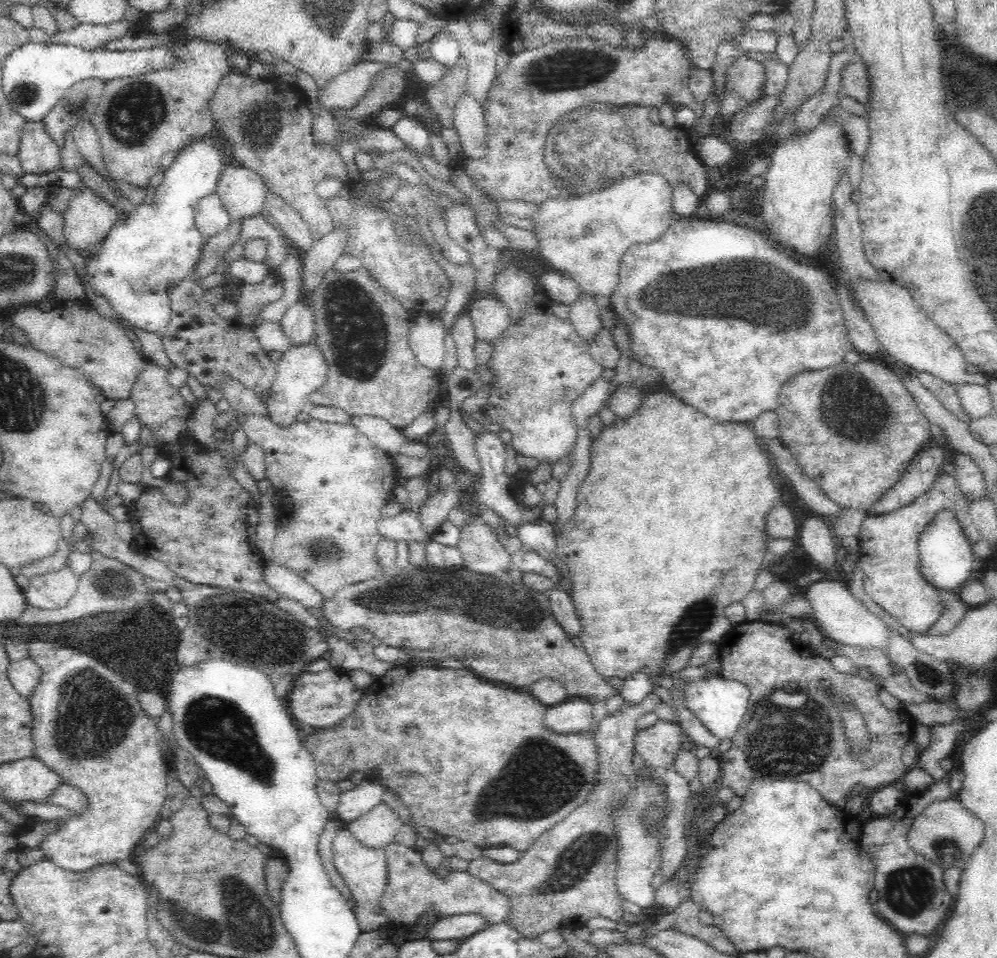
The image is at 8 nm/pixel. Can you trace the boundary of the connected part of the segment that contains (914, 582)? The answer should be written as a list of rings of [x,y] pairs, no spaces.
[[[940,474],[934,480],[932,488],[924,496],[916,498],[912,504],[908,504],[900,510],[892,510],[890,514],[866,516],[866,520],[862,522],[862,530],[858,534],[860,568],[864,572],[862,586],[868,592],[868,596],[882,610],[892,614],[892,618],[900,626],[910,630],[912,634],[918,632],[922,636],[928,636],[928,630],[938,622],[938,618],[942,616],[942,608],[944,608],[940,604],[940,596],[938,596],[936,588],[926,584],[926,580],[918,572],[916,544],[918,544],[920,532],[940,510],[944,510],[944,508],[954,510],[958,496],[960,496],[960,492],[956,488],[954,476]]]

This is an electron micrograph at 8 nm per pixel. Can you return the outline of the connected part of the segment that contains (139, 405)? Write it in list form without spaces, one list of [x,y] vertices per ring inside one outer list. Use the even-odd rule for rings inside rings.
[[[148,364],[146,370],[140,374],[138,382],[134,384],[130,400],[136,406],[136,416],[144,426],[152,426],[152,430],[166,422],[172,416],[192,416],[186,410],[184,398],[174,388],[166,384],[168,370],[156,364]]]

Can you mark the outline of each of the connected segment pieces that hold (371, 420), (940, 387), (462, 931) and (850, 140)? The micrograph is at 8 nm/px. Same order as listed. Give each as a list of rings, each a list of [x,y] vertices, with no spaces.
[[[352,416],[352,426],[364,434],[374,446],[378,446],[382,452],[388,452],[392,458],[398,456],[398,450],[406,444],[402,438],[402,430],[392,428],[384,418],[376,416]]]
[[[924,372],[918,374],[918,380],[920,380],[920,384],[924,384],[924,388],[926,388],[930,394],[934,394],[934,398],[942,404],[942,408],[944,408],[946,412],[950,412],[950,414],[952,414],[956,420],[960,420],[962,424],[972,426],[974,418],[970,416],[968,410],[964,410],[964,404],[962,404],[960,394],[958,394],[958,384],[946,384],[946,382],[936,380],[936,378],[932,378],[932,376],[924,374]]]
[[[454,916],[430,926],[424,938],[430,942],[464,942],[484,926],[488,924],[480,916]]]
[[[842,104],[834,106],[828,112],[828,120],[832,126],[836,126],[844,134],[844,152],[864,156],[864,152],[868,148],[866,120],[862,116],[846,112]]]

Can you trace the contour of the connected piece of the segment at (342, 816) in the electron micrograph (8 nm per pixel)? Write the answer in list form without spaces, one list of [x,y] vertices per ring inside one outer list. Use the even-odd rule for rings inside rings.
[[[362,782],[356,786],[356,790],[352,792],[344,792],[338,798],[336,810],[332,812],[332,818],[336,822],[344,822],[344,824],[352,824],[354,820],[366,816],[372,808],[382,804],[382,796],[384,796],[384,788],[380,784],[374,782]]]

